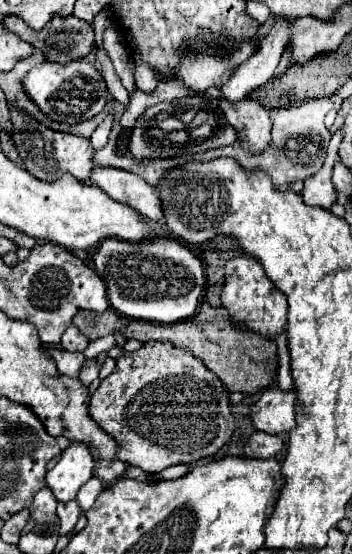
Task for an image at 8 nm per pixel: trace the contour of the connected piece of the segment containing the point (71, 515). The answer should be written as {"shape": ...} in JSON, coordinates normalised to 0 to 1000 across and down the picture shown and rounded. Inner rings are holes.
{"shape":[[[199,904],[199,908],[165,908],[165,933],[170,933],[170,962],[199,962],[222,937],[233,930],[233,919],[222,912],[222,904]]]}

